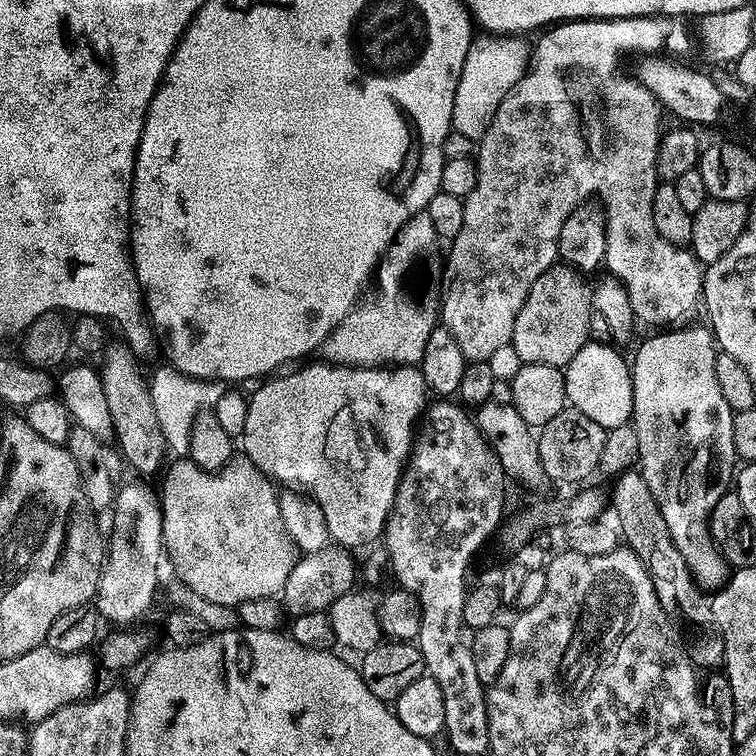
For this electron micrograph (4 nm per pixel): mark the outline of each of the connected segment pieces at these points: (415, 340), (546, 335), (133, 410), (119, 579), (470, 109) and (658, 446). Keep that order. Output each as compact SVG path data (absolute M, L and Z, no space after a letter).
M428 211L414 214L384 251L374 273L374 294L357 303L321 344L320 352L327 361L356 367L394 363L400 366L419 365L427 339L440 322L440 299L439 291L430 286L424 287L422 294L418 293L410 279L437 246L440 246L440 239Z
M557 262L536 279L534 286L530 286L526 302L522 302L518 318L514 318L511 342L514 350L518 350L521 364L545 364L563 369L574 354L589 342L590 314L593 310L590 288L584 285L584 280L585 277L576 269Z
M126 346L111 348L107 349L103 357L104 368L99 369L99 374L102 390L106 394L106 410L110 410L112 432L125 462L134 471L152 476L160 467L160 471L165 467L164 456L169 455L168 443L158 422L158 413L154 411L154 398L150 398L148 380L136 366L138 362L131 349Z
M136 482L123 483L117 491L111 516L112 532L106 542L104 568L100 571L94 606L103 621L118 628L128 628L149 612L156 594L160 560L164 558L163 511L157 493L155 495Z
M480 34L473 39L470 50L466 54L466 62L462 62L462 74L458 78L458 90L454 90L454 110L452 111L452 130L460 134L466 134L468 138L479 141L486 134L502 98L515 86L524 70L528 67L530 59L530 44L527 39L516 34L497 36L495 34Z
M676 326L671 330L660 330L657 336L648 336L640 345L635 345L636 353L630 356L630 367L633 382L633 412L631 416L631 425L633 430L638 434L638 454L640 455L640 463L638 471L643 476L646 486L650 486L650 494L654 494L654 502L658 502L658 508L662 510L662 516L666 518L666 524L670 530L670 534L674 538L674 544L678 546L678 550L682 554L682 558L686 558L686 562L692 571L692 577L696 583L705 590L714 590L730 575L730 566L720 557L719 550L714 546L710 534L708 533L708 514L714 508L714 502L718 502L718 498L726 495L734 484L734 473L738 468L736 459L736 451L734 450L734 422L732 421L733 410L730 406L726 406L726 398L722 395L722 389L718 386L718 378L714 374L714 362L716 361L716 353L718 345L715 336L712 335L711 327L704 328L680 328L684 326Z

